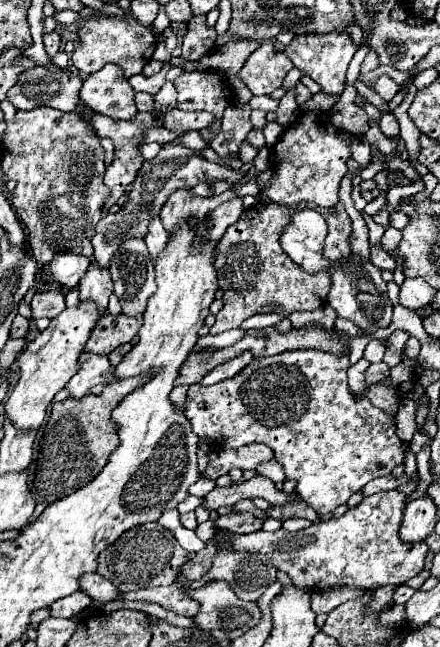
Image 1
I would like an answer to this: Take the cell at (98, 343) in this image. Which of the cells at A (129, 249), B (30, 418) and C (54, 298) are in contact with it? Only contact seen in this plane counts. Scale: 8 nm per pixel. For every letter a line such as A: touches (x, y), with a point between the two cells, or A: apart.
A: touches (131, 316)
B: touches (89, 335)
C: apart

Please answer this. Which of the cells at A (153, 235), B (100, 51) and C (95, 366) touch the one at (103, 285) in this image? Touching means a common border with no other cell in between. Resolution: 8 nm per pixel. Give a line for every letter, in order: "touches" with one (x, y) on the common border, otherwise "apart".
A: apart
B: apart
C: apart

